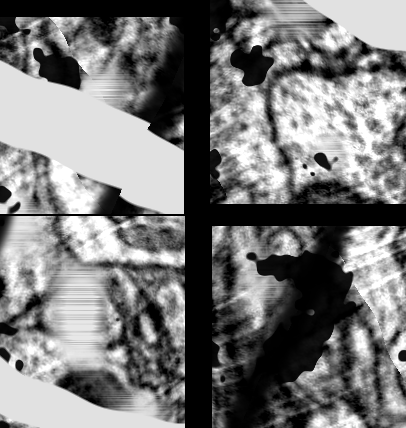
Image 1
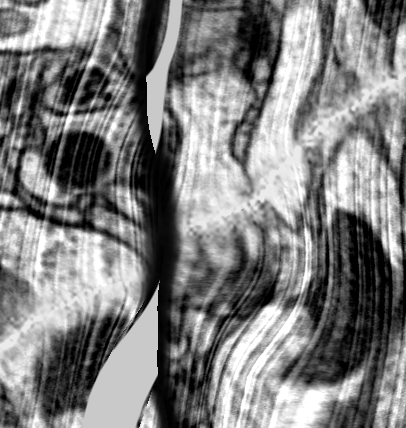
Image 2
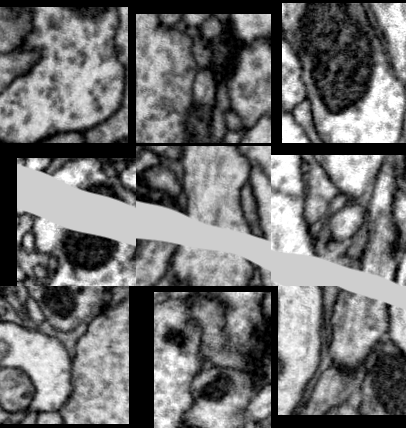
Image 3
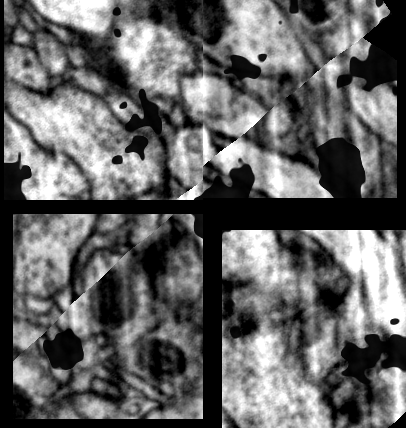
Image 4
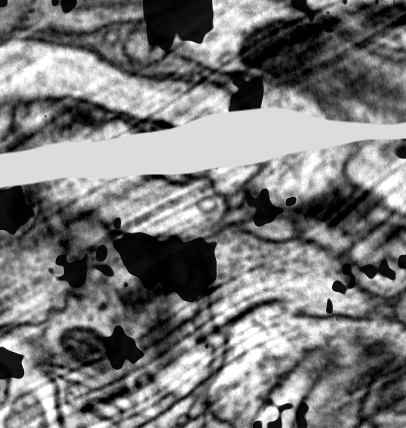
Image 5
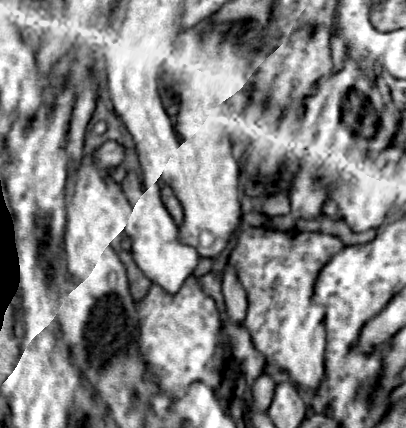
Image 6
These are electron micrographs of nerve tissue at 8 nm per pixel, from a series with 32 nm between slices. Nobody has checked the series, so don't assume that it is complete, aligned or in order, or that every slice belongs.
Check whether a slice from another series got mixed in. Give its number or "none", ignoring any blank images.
none

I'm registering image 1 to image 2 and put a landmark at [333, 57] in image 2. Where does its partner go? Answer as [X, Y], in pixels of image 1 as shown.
[38, 198]

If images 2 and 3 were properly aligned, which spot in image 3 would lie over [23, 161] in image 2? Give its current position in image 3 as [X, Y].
[37, 242]

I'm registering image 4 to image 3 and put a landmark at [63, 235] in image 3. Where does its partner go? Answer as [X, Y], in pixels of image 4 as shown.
[88, 314]

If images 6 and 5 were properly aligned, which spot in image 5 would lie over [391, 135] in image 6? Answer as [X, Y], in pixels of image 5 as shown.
[112, 382]

